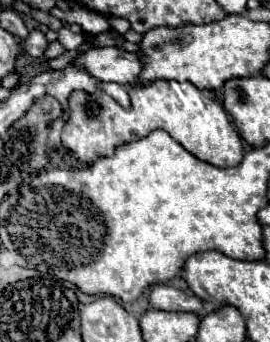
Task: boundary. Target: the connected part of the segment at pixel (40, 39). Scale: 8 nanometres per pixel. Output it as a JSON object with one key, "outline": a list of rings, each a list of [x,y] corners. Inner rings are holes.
{"outline":[[[35,29],[29,33],[29,37],[25,39],[25,51],[31,55],[31,57],[41,57],[43,51],[47,47],[47,37],[43,31]]]}

